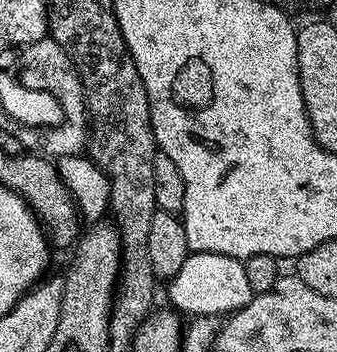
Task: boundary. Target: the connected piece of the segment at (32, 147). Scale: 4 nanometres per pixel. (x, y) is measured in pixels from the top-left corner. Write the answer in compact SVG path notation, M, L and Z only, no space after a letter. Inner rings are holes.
M50 36L42 37L40 41L34 41L28 45L22 46L19 59L18 79L27 88L35 88L37 91L48 92L61 105L64 112L64 121L52 128L50 131L40 131L38 128L24 128L18 134L19 144L27 151L42 151L46 156L52 159L58 159L63 156L77 156L82 154L89 145L89 118L87 115L87 100L83 94L83 84L79 78L79 72L75 70L75 65L69 59L69 55L60 47L56 41L51 40Z

